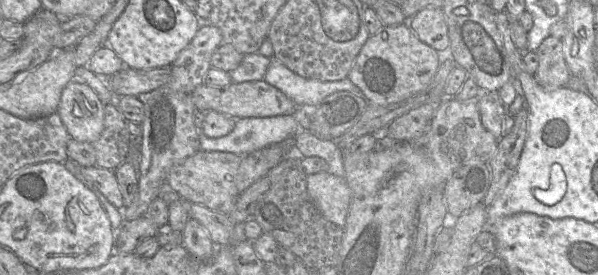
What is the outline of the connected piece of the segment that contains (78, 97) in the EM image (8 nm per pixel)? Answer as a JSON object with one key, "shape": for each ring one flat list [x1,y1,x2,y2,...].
{"shape":[[70,81,63,89,57,109,73,140,93,143,104,129,105,104,87,84]]}

